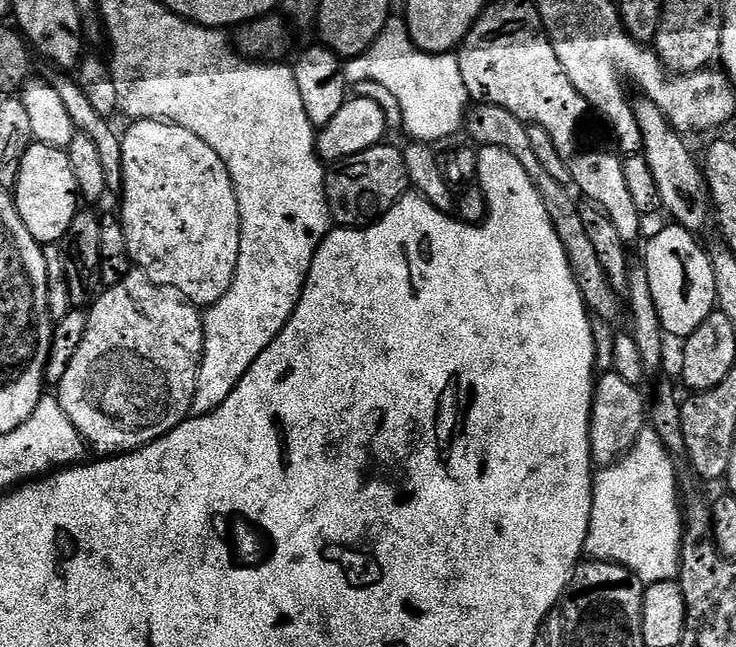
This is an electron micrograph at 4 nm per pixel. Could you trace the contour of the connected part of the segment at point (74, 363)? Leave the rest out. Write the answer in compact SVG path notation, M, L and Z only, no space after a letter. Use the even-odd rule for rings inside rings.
M133 270L126 278L122 278L122 282L105 287L87 309L87 313L86 334L82 334L82 342L78 342L78 350L74 350L74 359L71 360L69 368L66 369L66 375L58 385L62 410L66 410L66 418L74 422L85 445L92 447L93 444L100 451L97 453L100 454L123 454L144 447L150 441L157 440L158 437L174 430L183 420L189 419L192 399L196 393L198 370L204 357L204 322L201 309L177 294L173 288L159 288L154 282L150 282L150 278L144 272Z

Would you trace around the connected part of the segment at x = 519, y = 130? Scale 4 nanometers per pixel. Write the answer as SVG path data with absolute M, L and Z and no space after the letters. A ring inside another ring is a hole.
M477 103L466 117L466 133L468 132L469 138L473 140L469 140L473 145L480 148L505 148L510 154L514 154L514 158L518 158L518 163L522 166L524 174L530 178L534 191L542 198L546 214L550 214L550 222L558 234L558 242L562 242L562 250L566 250L572 277L574 282L578 282L578 290L582 294L584 305L595 319L603 320L609 326L615 325L615 320L620 316L620 308L622 312L622 300L610 286L606 270L602 270L602 262L598 262L598 254L586 235L586 226L582 222L577 197L575 195L572 197L568 193L570 190L568 184L558 182L558 178L553 178L546 171L546 166L538 162L530 143L528 129L529 125L514 114L510 114L510 110L502 110L502 106L493 104Z

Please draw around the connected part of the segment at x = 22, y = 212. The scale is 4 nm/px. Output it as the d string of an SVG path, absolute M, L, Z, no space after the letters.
M33 143L22 158L14 189L16 209L33 238L40 243L55 244L70 230L78 211L78 189L74 178L74 166L70 166L67 151L54 146Z

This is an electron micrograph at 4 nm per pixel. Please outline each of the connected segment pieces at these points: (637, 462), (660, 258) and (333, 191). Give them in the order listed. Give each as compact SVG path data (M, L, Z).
M645 430L625 456L595 473L590 526L584 543L591 559L620 564L646 586L679 577L684 517L682 503L676 497L675 463L658 434Z
M664 228L648 244L642 263L652 283L654 302L658 306L660 323L669 337L687 338L716 308L714 270L705 249L693 233L685 228Z
M388 143L376 144L327 169L324 177L326 198L333 221L339 227L355 230L376 223L409 191L404 153Z

